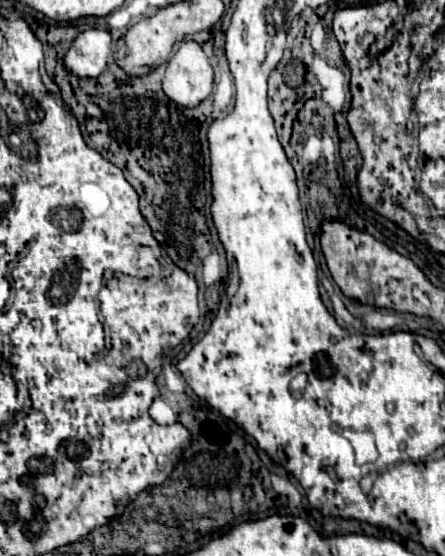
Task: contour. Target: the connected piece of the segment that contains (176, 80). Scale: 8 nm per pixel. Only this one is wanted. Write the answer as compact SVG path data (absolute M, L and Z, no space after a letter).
M188 40L182 42L178 52L166 66L166 74L162 80L164 94L186 108L198 106L212 92L214 70L202 52L202 48Z

